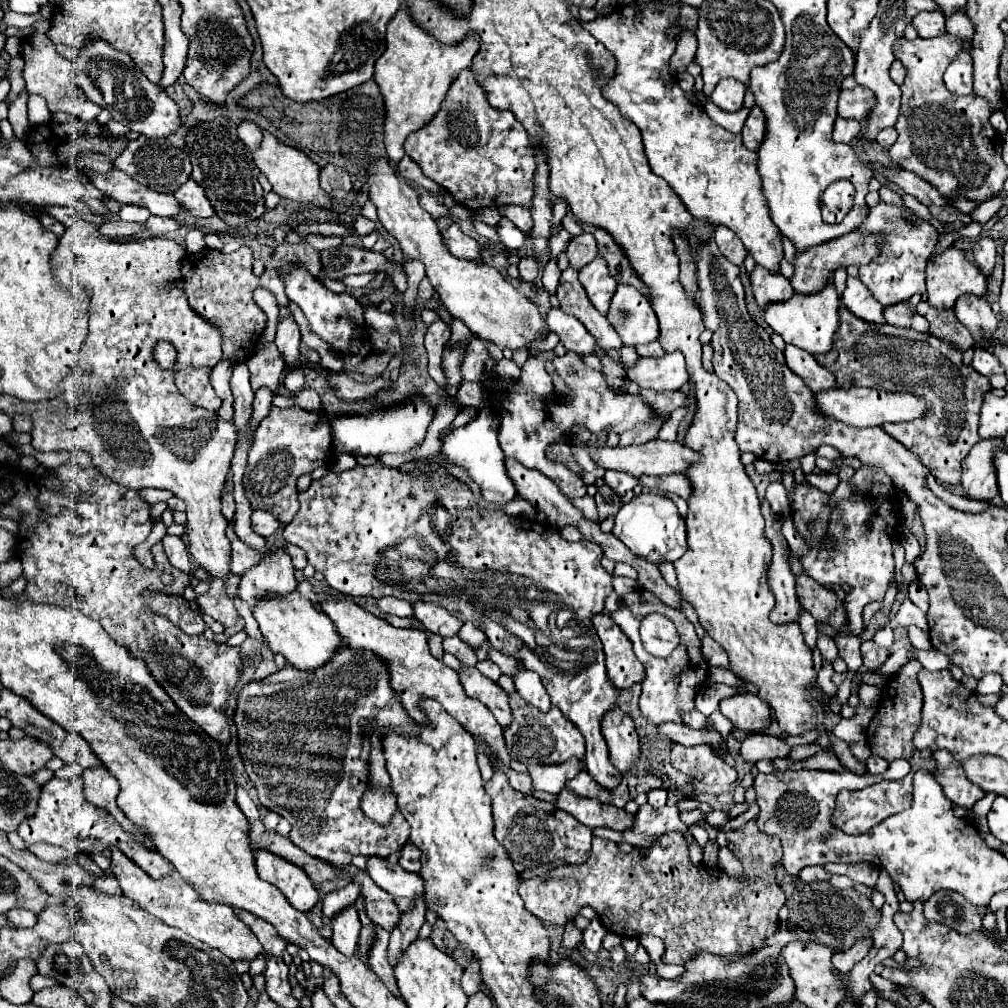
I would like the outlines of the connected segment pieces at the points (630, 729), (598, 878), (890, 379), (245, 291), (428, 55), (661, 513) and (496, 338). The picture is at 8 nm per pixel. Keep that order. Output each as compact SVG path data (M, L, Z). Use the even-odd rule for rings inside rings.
M614 706L602 716L600 726L602 726L602 736L608 744L612 764L618 770L626 772L636 764L640 756L640 742L632 718L626 712L622 712L618 706Z
M750 820L740 830L726 832L728 848L732 854L742 862L746 880L736 880L728 876L718 866L706 864L692 864L688 858L688 846L682 832L664 832L660 838L654 840L652 846L634 848L632 852L620 852L612 840L594 838L592 854L584 864L578 866L556 866L550 870L550 876L538 876L530 880L522 880L520 896L526 908L548 924L564 926L568 920L574 920L580 908L590 906L600 916L604 928L624 938L638 938L642 934L660 936L666 944L662 962L664 964L684 964L690 954L698 950L710 950L714 954L732 954L732 952L746 952L756 950L762 946L764 938L774 934L778 928L778 910L784 906L786 898L780 886L776 884L776 870L774 866L782 858L782 846L778 836L770 836L756 826L756 820Z
M840 310L834 350L816 356L816 360L836 374L840 388L870 386L882 390L914 390L914 394L922 394L930 406L930 414L926 414L922 422L890 424L882 426L882 430L916 454L936 480L950 488L960 484L960 464L980 440L978 410L982 406L982 394L990 390L990 382L970 366L962 370L962 354L958 354L958 350L942 346L932 334L914 334L914 330L902 330L890 324L870 326L854 318L848 310Z
M242 246L232 254L222 254L217 250L205 250L205 262L196 254L196 266L184 262L182 283L184 294L188 294L190 308L206 318L212 326L222 332L222 352L226 360L246 362L256 352L256 342L266 328L266 314L256 306L252 292L260 286L260 280L252 274L252 250Z
M406 4L396 12L396 16L388 24L386 34L386 52L378 58L374 80L384 98L384 146L392 162L400 162L404 156L404 140L410 132L424 128L440 110L440 104L460 74L460 70L468 68L474 54L478 50L478 40L470 34L468 40L462 40L458 46L446 46L426 34L420 26L414 26Z
M640 494L620 508L612 530L636 556L648 562L676 562L686 550L686 524L674 502L660 494Z
M388 158L372 162L368 166L366 180L368 194L372 204L376 206L380 224L388 230L388 234L392 234L398 240L406 258L416 258L424 262L426 276L438 292L446 310L452 316L460 318L478 338L492 342L498 348L526 348L528 356L534 356L536 352L532 352L530 348L532 342L542 340L548 332L548 326L540 316L538 306L532 304L524 294L520 294L510 282L506 282L506 278L496 268L488 264L476 266L470 260L450 256L434 218L420 208L418 192L412 186L408 186L406 180L396 176L396 170L392 168Z

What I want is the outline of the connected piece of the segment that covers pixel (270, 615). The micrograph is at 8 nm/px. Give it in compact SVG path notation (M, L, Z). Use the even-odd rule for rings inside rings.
M292 590L286 596L262 596L256 608L252 610L258 620L260 632L266 638L268 646L274 654L282 654L288 664L300 670L316 670L324 662L328 662L336 650L342 646L340 634L336 632L330 618L320 612L308 598L304 598L298 590Z

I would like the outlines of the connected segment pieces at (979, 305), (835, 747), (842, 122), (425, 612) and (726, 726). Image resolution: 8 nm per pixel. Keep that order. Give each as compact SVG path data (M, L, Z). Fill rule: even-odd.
M974 296L958 298L954 312L956 312L958 320L970 330L970 334L978 346L982 346L984 338L994 336L996 316L994 316L992 308L988 306L986 298L974 298Z
M829 733L829 738L832 741L832 751L835 753L840 762L847 768L858 774L866 772L866 766L864 762L858 760L850 751L848 744L844 741L836 738L833 733Z
M836 118L834 122L834 142L842 142L848 144L856 138L856 134L860 132L860 122L858 120L846 120L846 118Z
M416 602L414 604L414 616L416 620L422 622L422 626L432 632L440 634L442 638L456 636L458 630L462 628L462 620L452 616L446 608L438 604L428 604L428 602Z
M719 710L711 714L709 718L711 719L714 728L721 732L722 742L720 745L721 747L725 747L727 743L727 736L733 728L733 724Z

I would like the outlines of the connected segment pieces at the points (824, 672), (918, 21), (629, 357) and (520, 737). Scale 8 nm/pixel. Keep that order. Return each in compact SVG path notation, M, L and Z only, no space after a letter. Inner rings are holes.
M824 662L824 666L822 666L822 670L818 672L818 686L830 696L830 698L834 698L836 696L836 686L830 682L830 678L832 678L832 674L834 674L834 670L832 670L832 666L828 664L828 662Z
M932 10L932 12L920 12L916 14L916 18L912 20L912 26L916 28L918 36L922 38L934 38L946 32L946 18L940 10Z
M624 346L620 350L614 350L614 354L610 354L610 356L618 358L618 362L622 362L626 366L626 370L628 370L628 366L634 366L634 362L638 360L636 348L628 348L628 346Z
M512 692L508 694L510 708L512 708L512 724L504 728L504 740L506 748L512 756L512 760L518 760L526 766L536 766L536 764L558 764L564 762L572 756L584 760L584 738L580 730L560 712L560 708L552 706L548 712L540 712L536 706L530 706L520 694Z

